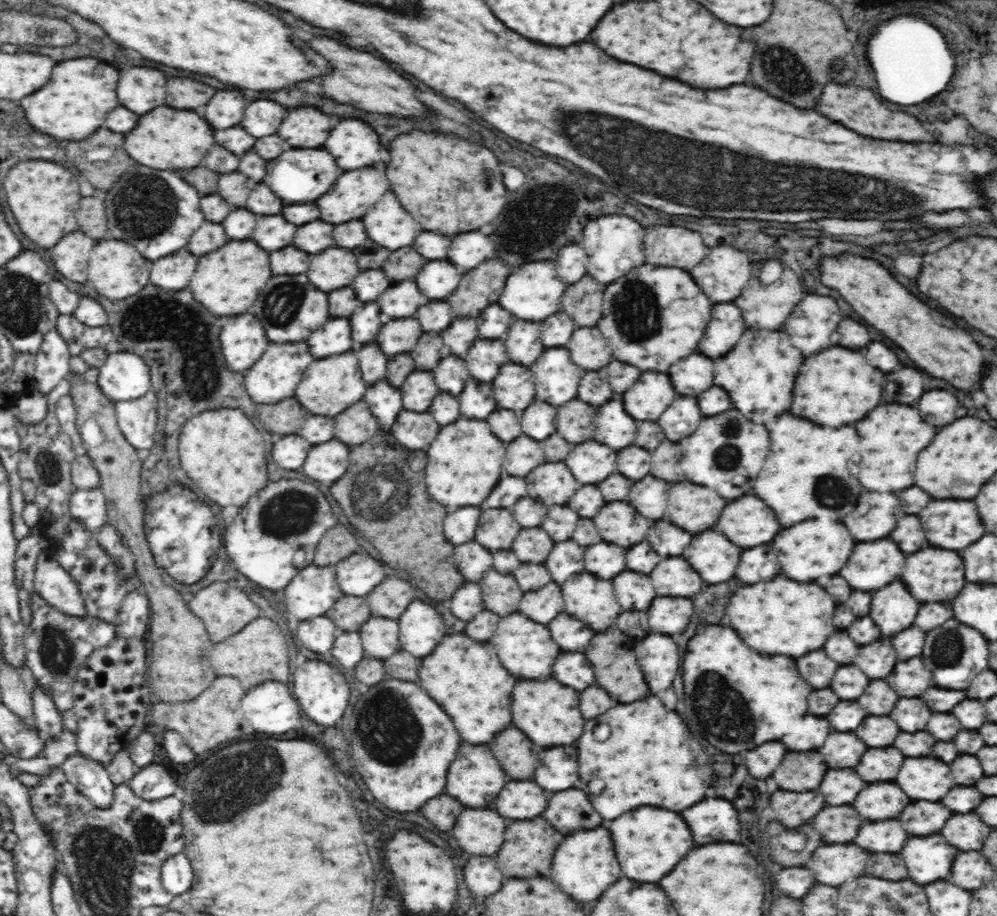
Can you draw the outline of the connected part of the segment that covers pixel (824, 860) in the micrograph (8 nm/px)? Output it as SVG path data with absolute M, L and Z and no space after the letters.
M828 844L814 852L814 856L806 862L806 868L812 870L820 884L840 886L848 878L862 876L866 862L868 852L856 844Z

